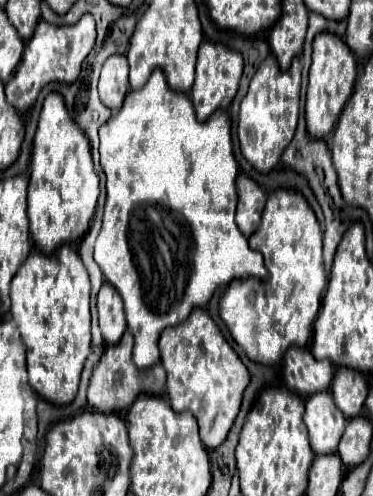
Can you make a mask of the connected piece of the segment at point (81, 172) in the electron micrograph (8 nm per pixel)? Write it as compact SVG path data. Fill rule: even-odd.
M48 93L34 135L34 147L30 159L30 183L28 183L28 219L36 247L40 247L40 251L54 251L56 247L60 247L60 243L78 243L90 227L96 209L96 199L98 199L98 175L92 163L90 141L88 137L84 137L84 131L80 131L80 127L70 119L62 95Z

